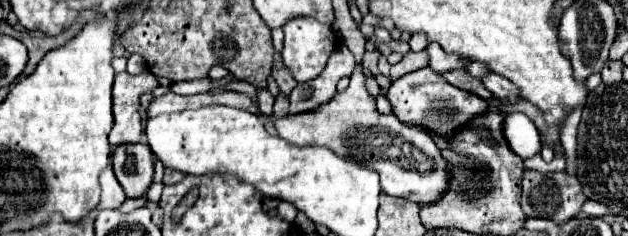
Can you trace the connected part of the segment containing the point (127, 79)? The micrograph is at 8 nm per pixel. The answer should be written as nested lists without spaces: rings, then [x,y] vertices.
[[[129,72],[115,74],[115,82],[113,82],[115,124],[109,134],[111,146],[141,142],[143,118],[139,114],[139,96],[143,92],[151,92],[157,84],[159,80],[153,78],[151,72],[143,72],[139,76],[131,76]]]

